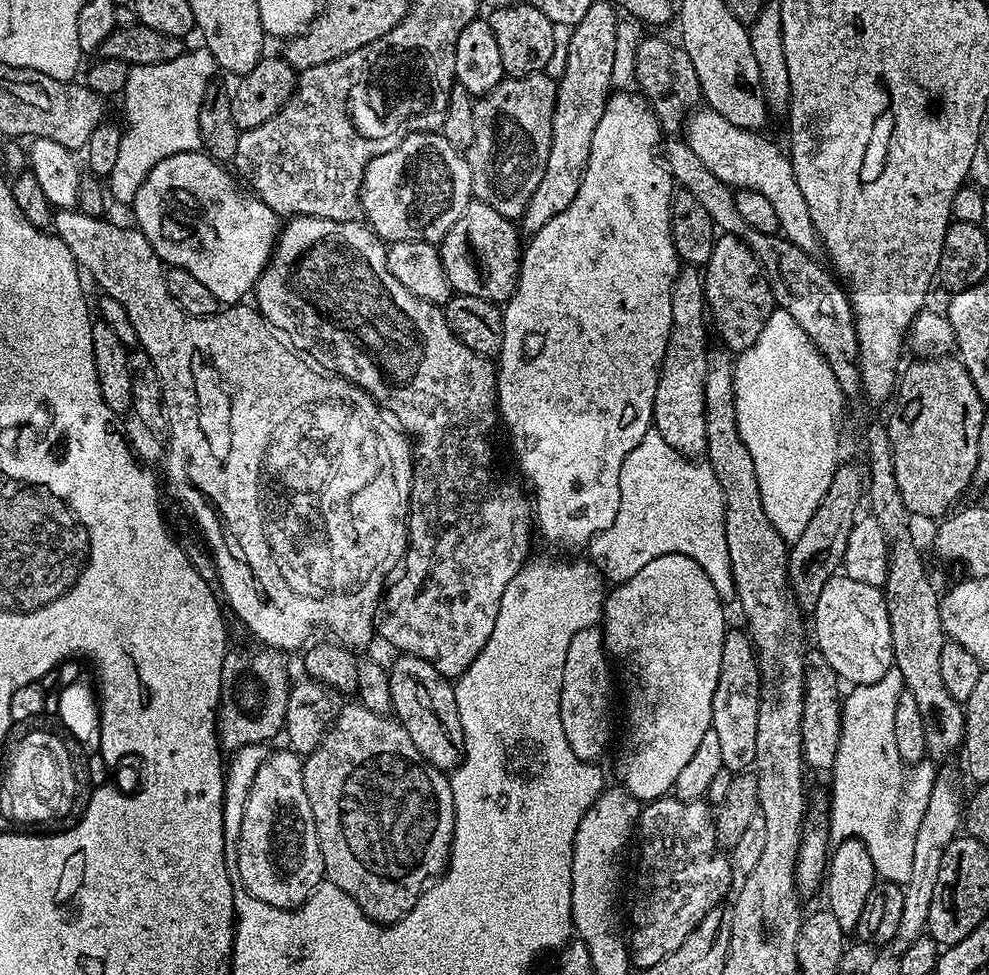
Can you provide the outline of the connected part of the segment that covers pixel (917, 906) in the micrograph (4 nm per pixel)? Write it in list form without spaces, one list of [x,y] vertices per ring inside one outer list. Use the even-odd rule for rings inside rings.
[[[936,772],[930,790],[930,802],[926,802],[926,814],[922,814],[922,823],[918,834],[914,834],[914,863],[910,869],[908,883],[903,885],[898,901],[900,921],[896,924],[896,937],[892,940],[893,953],[899,954],[914,942],[914,938],[925,935],[930,914],[930,901],[934,898],[934,882],[938,878],[938,869],[942,866],[942,854],[946,846],[958,835],[962,828],[962,798],[956,790],[956,780],[950,772]]]

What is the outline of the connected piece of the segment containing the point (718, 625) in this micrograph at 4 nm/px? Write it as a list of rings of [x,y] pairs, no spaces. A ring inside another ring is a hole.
[[[662,554],[658,558],[646,562],[646,566],[642,566],[642,570],[638,570],[638,574],[634,574],[634,578],[615,585],[605,595],[602,613],[604,646],[608,649],[609,657],[615,663],[616,660],[620,663],[620,672],[624,675],[624,700],[628,703],[628,733],[624,736],[624,745],[621,746],[620,757],[616,760],[616,772],[620,775],[619,783],[622,787],[641,802],[658,800],[661,796],[669,795],[675,789],[678,774],[682,774],[682,770],[690,762],[690,758],[694,758],[694,750],[698,750],[698,746],[702,743],[702,734],[709,732],[712,727],[714,686],[718,686],[718,670],[722,666],[722,642],[726,631],[724,608],[725,605],[714,590],[714,582],[710,582],[710,578],[706,578],[706,570],[702,566],[698,566],[698,562],[694,562],[694,558],[690,558],[686,554]]]

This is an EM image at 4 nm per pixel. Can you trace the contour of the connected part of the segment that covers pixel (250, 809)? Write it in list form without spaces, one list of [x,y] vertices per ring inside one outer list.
[[[291,750],[273,751],[266,762],[258,766],[258,774],[254,774],[254,786],[250,786],[250,798],[246,798],[242,830],[234,846],[238,854],[238,876],[242,878],[246,890],[254,898],[275,908],[299,908],[325,879],[314,814],[310,810],[310,798],[306,798],[306,786],[302,782],[303,769],[301,757]]]

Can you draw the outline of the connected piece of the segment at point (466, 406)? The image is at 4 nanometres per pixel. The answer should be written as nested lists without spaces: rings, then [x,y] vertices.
[[[293,216],[281,227],[280,235],[276,238],[276,247],[272,249],[272,257],[268,259],[268,265],[262,270],[260,277],[256,279],[254,307],[273,330],[287,337],[293,349],[311,358],[325,373],[335,374],[352,384],[357,384],[363,392],[370,393],[385,413],[410,437],[412,485],[408,503],[408,549],[404,552],[402,567],[399,569],[400,577],[396,581],[393,579],[387,585],[382,597],[376,632],[379,639],[381,636],[386,643],[393,644],[397,648],[395,650],[397,653],[422,658],[430,662],[430,666],[434,666],[438,674],[459,678],[471,666],[474,658],[482,654],[482,646],[486,646],[490,634],[494,634],[494,622],[498,622],[498,606],[502,602],[502,594],[506,594],[506,586],[512,581],[514,574],[518,574],[525,564],[529,563],[528,551],[532,548],[532,532],[534,536],[534,504],[527,491],[524,493],[512,480],[503,480],[502,477],[496,476],[495,470],[492,469],[492,444],[488,439],[491,438],[496,424],[498,428],[497,365],[489,357],[470,350],[470,346],[466,346],[458,339],[454,330],[450,330],[441,305],[431,304],[410,294],[410,290],[406,290],[406,286],[402,286],[402,282],[398,282],[394,274],[390,274],[386,262],[387,253],[387,247],[367,223],[355,220],[334,222],[313,216]]]

